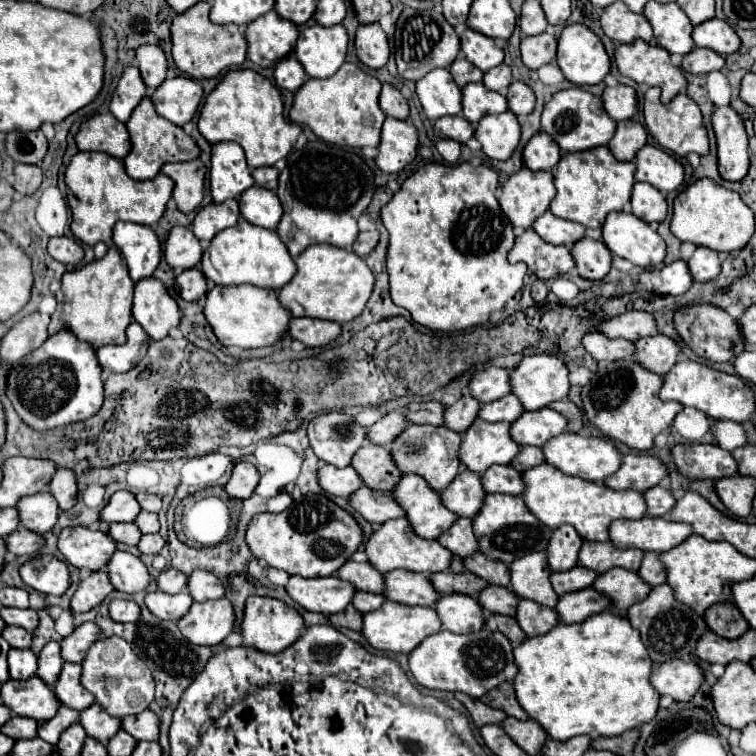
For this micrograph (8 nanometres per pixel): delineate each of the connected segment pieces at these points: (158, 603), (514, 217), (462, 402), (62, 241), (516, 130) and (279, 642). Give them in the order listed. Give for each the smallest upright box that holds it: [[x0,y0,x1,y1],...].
[[145,591,193,621],[499,167,555,229],[443,395,481,433],[49,237,83,265],[475,111,521,161],[241,597,305,653]]

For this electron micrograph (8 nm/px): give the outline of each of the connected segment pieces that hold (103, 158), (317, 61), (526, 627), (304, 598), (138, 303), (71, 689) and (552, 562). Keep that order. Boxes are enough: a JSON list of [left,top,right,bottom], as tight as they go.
[[65,151,173,247],[295,25,349,77],[515,599,559,637],[285,575,353,615],[133,277,179,339],[51,663,93,711],[547,525,583,571]]

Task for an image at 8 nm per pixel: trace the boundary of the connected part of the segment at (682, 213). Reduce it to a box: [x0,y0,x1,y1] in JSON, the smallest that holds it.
[671,179,755,251]

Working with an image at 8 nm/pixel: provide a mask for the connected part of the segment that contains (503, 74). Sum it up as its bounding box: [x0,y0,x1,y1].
[483,63,511,93]

